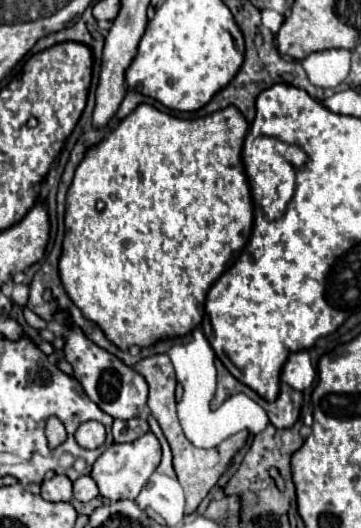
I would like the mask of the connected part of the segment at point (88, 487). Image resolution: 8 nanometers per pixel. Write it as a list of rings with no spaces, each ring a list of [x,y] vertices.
[[[90,475],[78,477],[74,481],[74,499],[78,499],[78,501],[90,501],[94,497],[98,497],[98,485],[96,485],[96,481]]]

